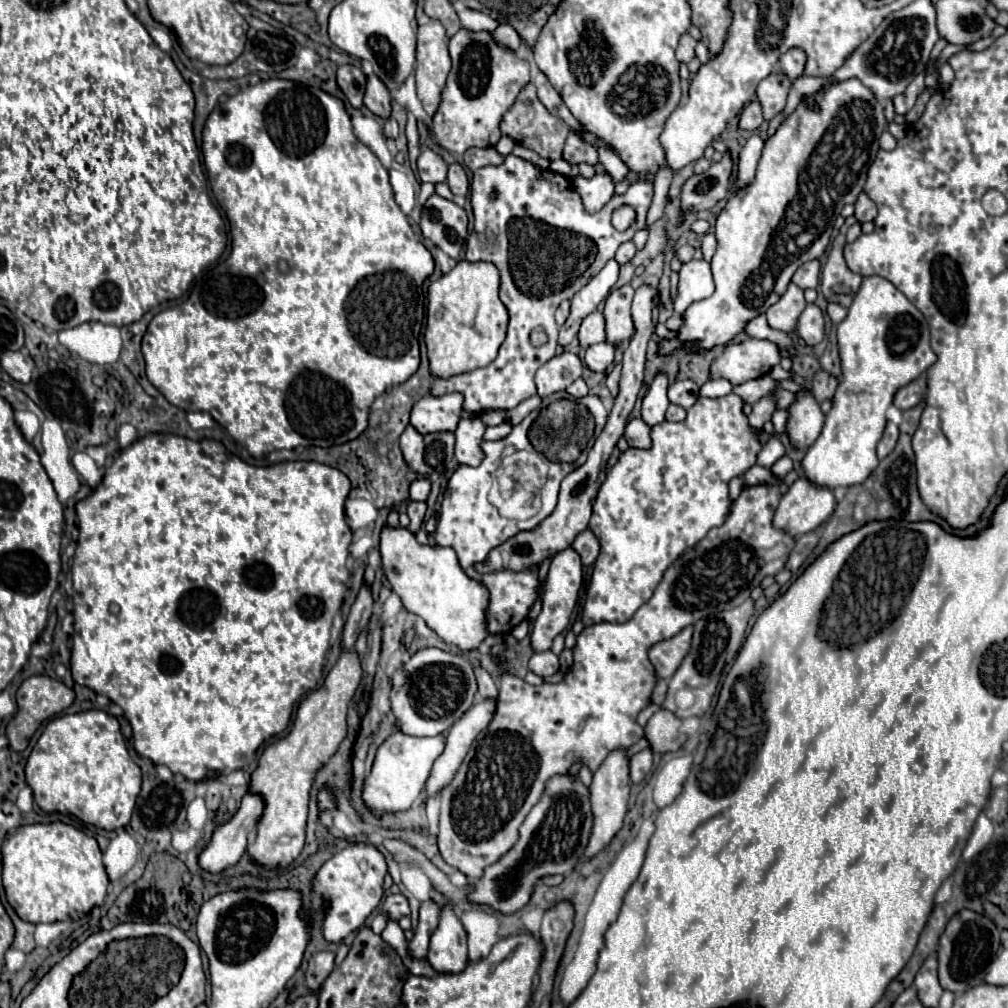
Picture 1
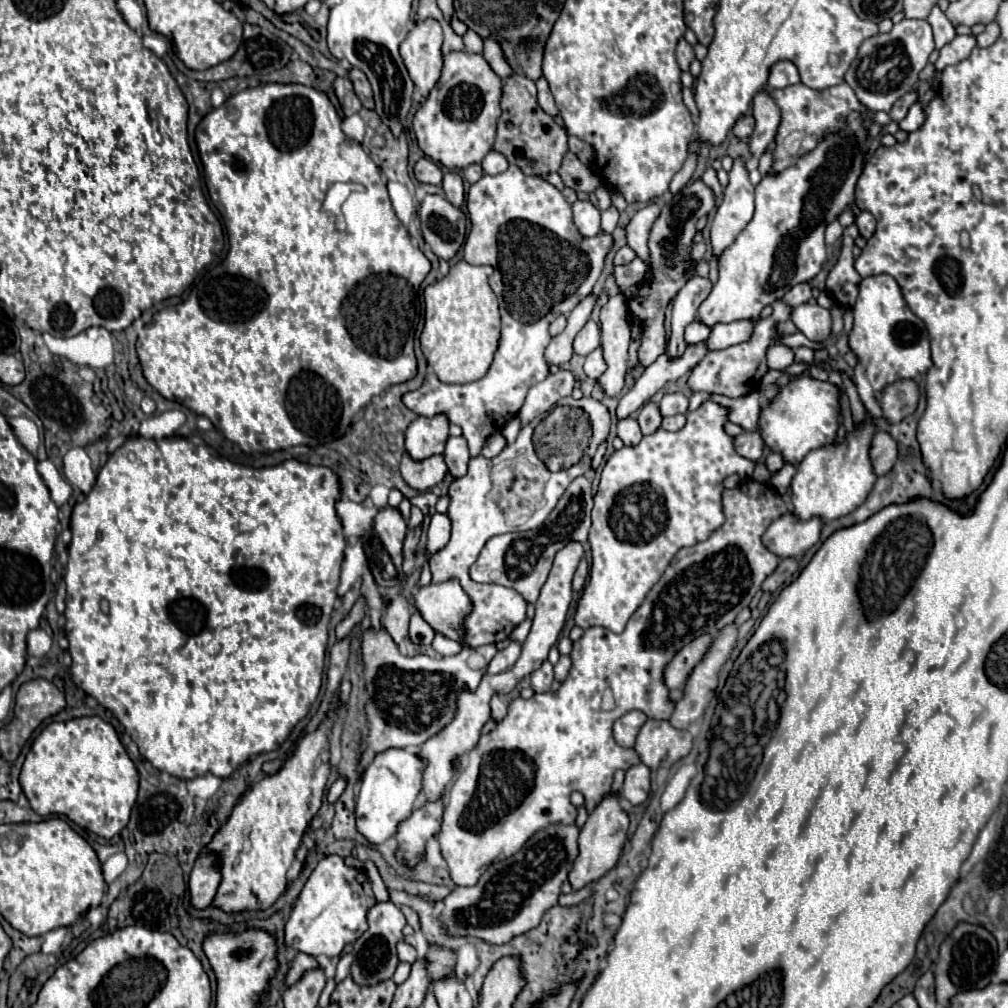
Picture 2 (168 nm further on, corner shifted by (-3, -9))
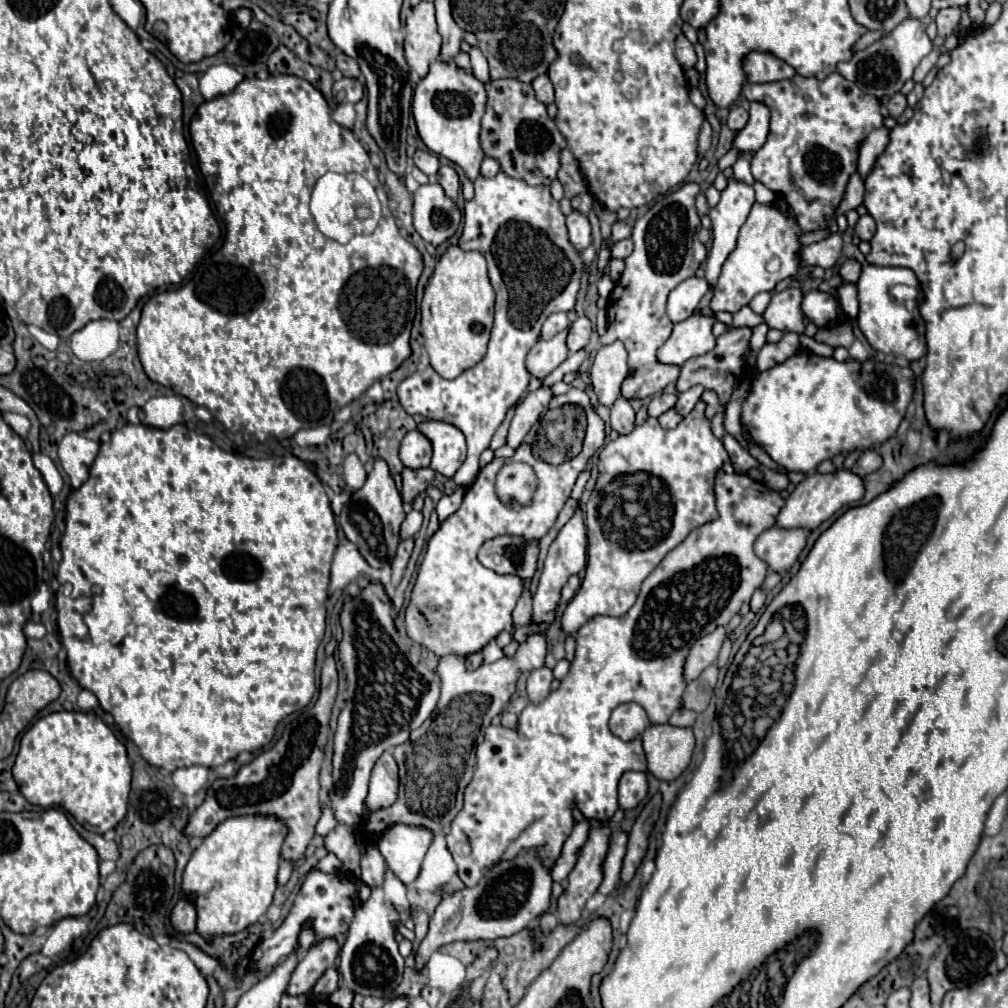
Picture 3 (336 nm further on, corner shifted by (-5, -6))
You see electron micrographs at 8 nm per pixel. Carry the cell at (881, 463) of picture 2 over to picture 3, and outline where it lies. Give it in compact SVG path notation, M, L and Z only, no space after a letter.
M866 450L866 452L860 454L860 458L858 458L858 462L854 464L852 472L858 474L860 478L864 478L866 474L876 472L880 466L882 466L882 458L880 458L880 454L878 454L876 450Z

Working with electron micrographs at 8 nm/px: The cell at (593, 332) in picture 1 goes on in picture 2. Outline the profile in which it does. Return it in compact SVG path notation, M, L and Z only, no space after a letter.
M590 319L574 339L574 353L588 355L600 347L600 327Z

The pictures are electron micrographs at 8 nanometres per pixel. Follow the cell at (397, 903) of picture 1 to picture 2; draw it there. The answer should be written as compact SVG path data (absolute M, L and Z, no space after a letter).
M386 901L386 903L376 903L368 911L368 923L370 923L370 929L360 939L356 939L352 947L352 953L354 953L352 977L358 985L374 985L394 975L396 965L398 965L396 943L404 937L402 929L406 925L406 917L400 911L400 907L396 907L392 901Z

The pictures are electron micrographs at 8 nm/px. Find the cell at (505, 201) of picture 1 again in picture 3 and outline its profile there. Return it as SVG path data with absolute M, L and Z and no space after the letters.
M498 172L494 178L474 180L474 198L464 206L462 250L476 250L488 262L488 276L496 290L496 318L486 356L454 380L436 374L432 366L416 370L398 386L398 398L408 414L442 420L462 430L468 456L452 480L470 486L478 476L478 458L488 448L506 410L522 398L530 374L524 366L528 350L538 342L544 320L560 310L572 310L580 290L582 260L568 240L564 214L548 186L530 186Z

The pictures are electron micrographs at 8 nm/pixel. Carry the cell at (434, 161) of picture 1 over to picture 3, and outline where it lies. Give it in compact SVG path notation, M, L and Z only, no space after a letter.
M416 150L414 152L414 164L426 174L426 176L436 176L438 172L438 158L432 152L424 152L424 150Z

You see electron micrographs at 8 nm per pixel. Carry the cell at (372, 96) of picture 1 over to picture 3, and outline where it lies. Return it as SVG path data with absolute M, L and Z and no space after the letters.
M338 52L338 54L334 56L334 60L336 60L336 66L342 70L344 76L348 76L348 78L358 78L360 68L358 68L358 62L356 62L354 58L348 58L344 52Z

